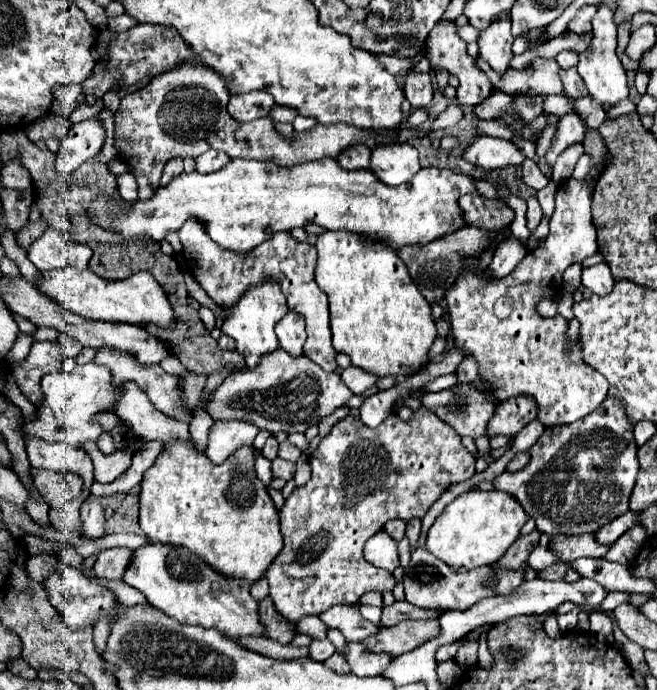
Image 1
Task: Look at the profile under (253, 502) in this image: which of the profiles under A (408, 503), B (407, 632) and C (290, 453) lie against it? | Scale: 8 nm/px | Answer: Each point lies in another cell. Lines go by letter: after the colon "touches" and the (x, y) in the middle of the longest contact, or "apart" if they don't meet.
A: touches (282, 542)
B: apart
C: apart

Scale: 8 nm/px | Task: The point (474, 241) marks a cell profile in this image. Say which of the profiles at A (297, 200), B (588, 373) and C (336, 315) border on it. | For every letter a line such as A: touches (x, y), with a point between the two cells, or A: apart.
A: touches (431, 240)
B: touches (460, 271)
C: touches (408, 272)

